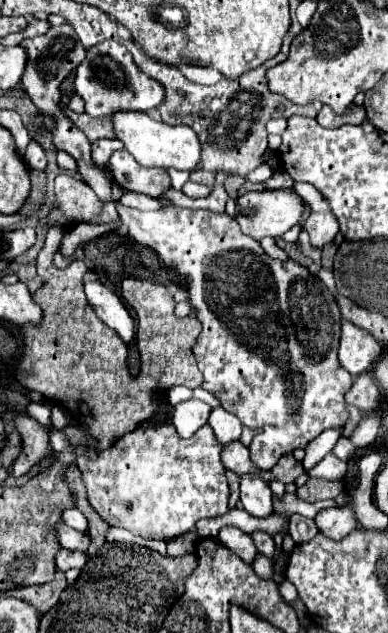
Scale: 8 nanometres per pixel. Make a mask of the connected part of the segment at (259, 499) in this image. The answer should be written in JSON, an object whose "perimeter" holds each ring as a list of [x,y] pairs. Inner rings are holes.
{"perimeter":[[[244,475],[240,481],[240,503],[254,517],[268,517],[272,513],[272,493],[268,483],[258,475]]]}

